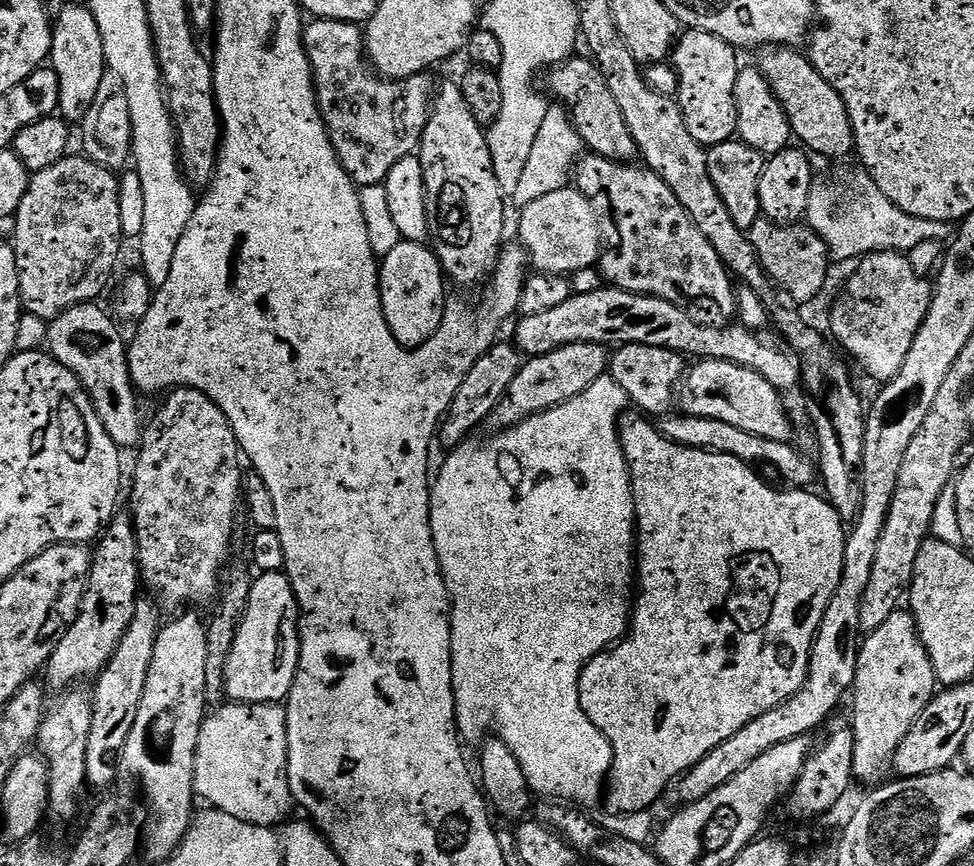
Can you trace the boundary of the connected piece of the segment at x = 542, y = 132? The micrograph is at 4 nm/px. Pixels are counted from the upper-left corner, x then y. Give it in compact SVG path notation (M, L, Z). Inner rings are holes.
M560 104L551 105L546 118L542 120L537 141L530 150L529 161L526 162L525 171L518 181L517 189L510 193L511 201L514 200L517 209L523 210L530 202L567 187L583 150L583 140L576 132L567 109Z

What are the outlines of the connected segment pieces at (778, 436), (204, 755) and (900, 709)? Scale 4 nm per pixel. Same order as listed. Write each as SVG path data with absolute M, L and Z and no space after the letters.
M705 360L687 369L678 388L678 408L685 416L718 418L718 422L730 422L746 434L758 434L758 438L770 438L770 442L789 442L792 437L792 420L784 409L781 392L762 374L746 366L731 364L725 360Z
M228 702L211 711L205 717L203 726L199 730L198 746L195 750L195 788L197 797L206 800L204 802L209 807L214 807L220 812L230 814L231 817L238 818L239 821L249 822L249 824L256 826L266 826L267 828L276 827L279 823L283 823L289 817L287 815L290 810L293 811L294 808L289 784L288 743L286 742L286 724L283 709L275 704L237 704Z
M897 610L882 622L882 626L871 629L863 637L856 681L850 693L850 719L856 739L852 774L857 781L872 780L883 768L889 767L892 756L937 691L936 675L926 650L920 644L911 611Z

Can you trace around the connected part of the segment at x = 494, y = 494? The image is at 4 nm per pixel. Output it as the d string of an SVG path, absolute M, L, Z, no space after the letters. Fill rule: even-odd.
M606 374L602 378L598 378L598 382L594 382L594 386L590 386L590 390L582 390L582 394L578 394L578 398L570 398L570 402L562 402L557 408L540 412L536 416L528 416L521 424L497 431L495 433L496 440L488 440L485 444L478 445L477 448L472 445L472 442L465 442L460 447L451 449L447 453L448 457L445 458L444 465L440 468L440 473L437 476L435 473L434 479L430 484L430 491L432 493L430 498L430 526L432 527L432 537L434 538L434 550L438 554L440 569L448 587L448 598L452 613L452 689L456 699L456 727L465 741L474 739L476 732L484 732L487 728L496 727L495 735L502 742L506 742L506 746L510 746L514 758L518 758L518 762L524 767L529 788L532 789L537 797L542 796L540 798L547 798L552 802L563 802L569 806L579 806L584 810L591 810L590 808L594 807L595 804L599 805L601 803L608 773L612 771L612 744L601 734L598 726L594 726L594 722L590 722L590 718L586 718L586 714L582 710L580 695L578 694L580 675L582 670L595 656L600 652L608 651L609 648L619 644L628 635L630 627L630 601L634 596L634 577L636 576L636 511L634 510L632 479L628 473L628 463L620 445L620 434L618 431L620 418L629 411L629 408L630 403L626 392L622 390L618 382L612 380L611 376ZM507 448L512 448L512 456L500 456L500 452L506 451Z

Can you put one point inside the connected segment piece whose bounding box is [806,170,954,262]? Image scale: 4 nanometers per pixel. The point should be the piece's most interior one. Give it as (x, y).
(854, 219)

